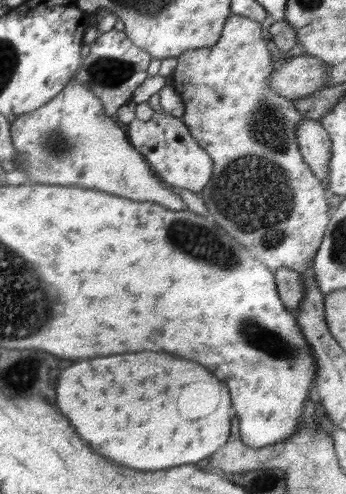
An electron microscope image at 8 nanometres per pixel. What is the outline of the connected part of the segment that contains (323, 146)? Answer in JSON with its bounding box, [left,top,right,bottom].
[296,119,330,185]

